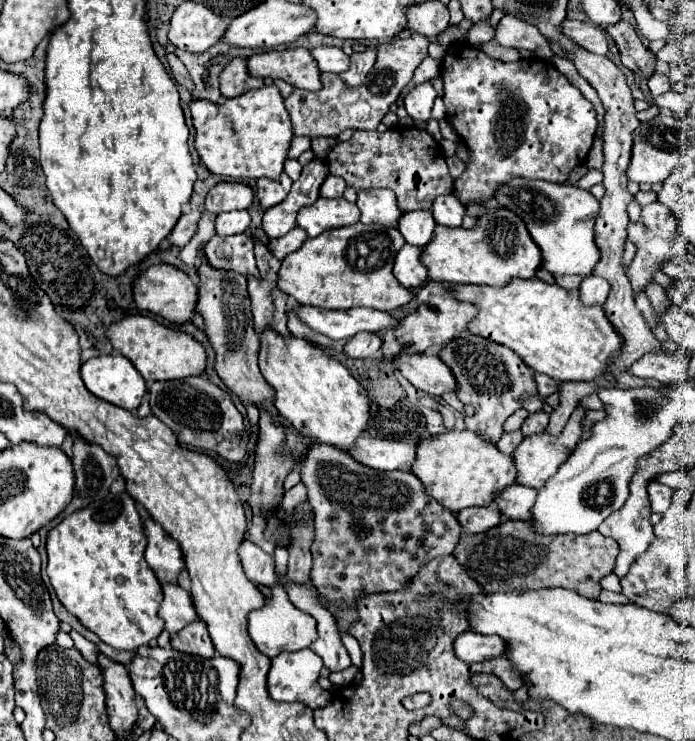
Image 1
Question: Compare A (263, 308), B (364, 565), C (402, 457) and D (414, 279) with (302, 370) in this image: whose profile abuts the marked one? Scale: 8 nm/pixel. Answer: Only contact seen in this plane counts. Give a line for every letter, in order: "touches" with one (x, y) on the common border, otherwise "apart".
A: touches (274, 331)
B: touches (330, 445)
C: touches (354, 440)
D: apart

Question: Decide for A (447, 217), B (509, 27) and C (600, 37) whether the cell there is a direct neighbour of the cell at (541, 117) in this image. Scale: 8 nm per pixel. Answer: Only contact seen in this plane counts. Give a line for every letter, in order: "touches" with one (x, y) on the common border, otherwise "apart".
A: touches (458, 199)
B: touches (542, 58)
C: apart

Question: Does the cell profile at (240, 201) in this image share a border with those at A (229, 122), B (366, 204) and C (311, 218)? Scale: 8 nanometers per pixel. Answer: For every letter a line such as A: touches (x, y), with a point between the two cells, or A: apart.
A: touches (234, 180)
B: apart
C: apart

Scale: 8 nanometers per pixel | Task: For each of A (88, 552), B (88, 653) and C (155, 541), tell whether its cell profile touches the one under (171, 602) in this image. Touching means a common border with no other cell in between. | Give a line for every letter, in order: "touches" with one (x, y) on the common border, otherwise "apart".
A: touches (160, 605)
B: apart
C: touches (168, 581)

